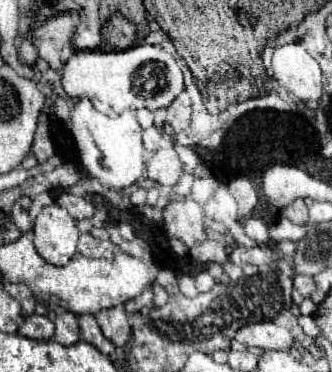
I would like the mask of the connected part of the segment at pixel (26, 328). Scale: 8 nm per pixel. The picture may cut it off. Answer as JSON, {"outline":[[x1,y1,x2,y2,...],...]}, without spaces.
{"outline":[[35,313,35,315,25,317,25,321,19,327,19,333,23,337,29,337,29,339,47,339,49,341,55,333,55,325,49,317]]}

